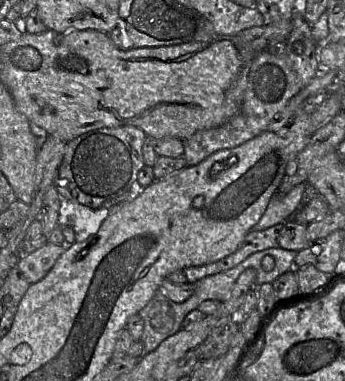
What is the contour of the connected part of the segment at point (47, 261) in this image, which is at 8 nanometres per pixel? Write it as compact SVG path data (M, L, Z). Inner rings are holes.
M46 243L42 248L20 258L16 267L29 285L43 279L64 252L66 245Z

